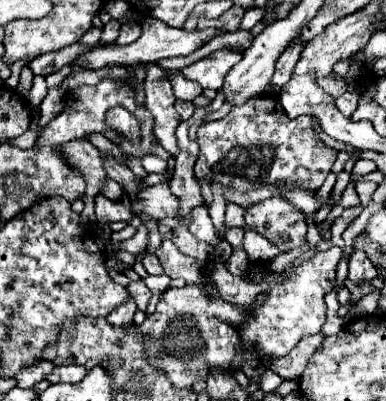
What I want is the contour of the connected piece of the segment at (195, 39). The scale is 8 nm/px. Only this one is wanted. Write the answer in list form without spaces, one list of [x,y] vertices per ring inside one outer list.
[[[145,18],[143,20],[143,34],[139,36],[139,40],[135,40],[133,44],[127,46],[105,46],[105,48],[93,48],[89,52],[85,52],[83,56],[79,56],[75,62],[85,66],[85,68],[103,68],[103,66],[133,66],[137,62],[159,62],[163,58],[171,58],[171,56],[189,56],[193,54],[197,48],[201,48],[203,44],[207,44],[209,40],[213,40],[215,36],[219,36],[221,32],[213,30],[213,28],[205,28],[205,30],[183,30],[183,28],[171,28],[155,18]]]

